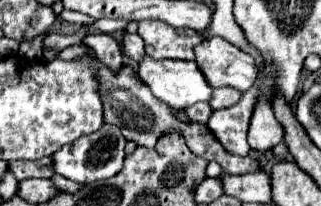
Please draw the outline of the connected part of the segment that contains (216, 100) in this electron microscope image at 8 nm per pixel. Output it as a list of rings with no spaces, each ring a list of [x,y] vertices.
[[[223,86],[223,88],[217,88],[213,92],[213,100],[209,104],[211,104],[211,108],[229,108],[229,106],[237,104],[241,100],[241,96],[243,96],[241,90],[231,88],[231,86],[229,88]]]

